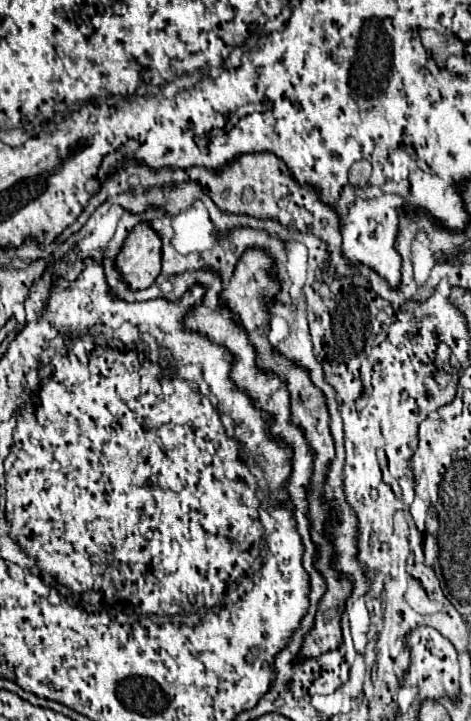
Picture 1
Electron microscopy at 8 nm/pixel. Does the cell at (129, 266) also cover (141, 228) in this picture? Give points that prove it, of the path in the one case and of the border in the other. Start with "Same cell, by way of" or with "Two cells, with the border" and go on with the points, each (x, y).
Same cell, by way of (140, 254)

